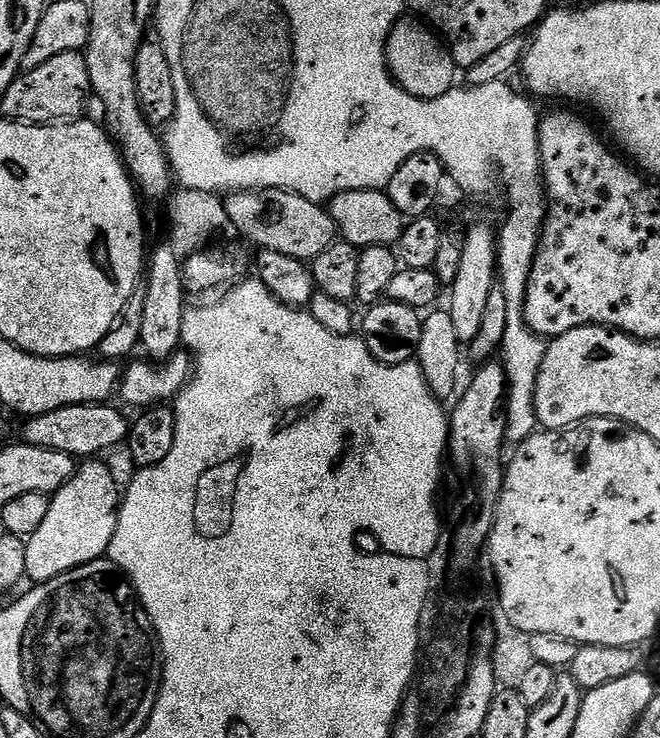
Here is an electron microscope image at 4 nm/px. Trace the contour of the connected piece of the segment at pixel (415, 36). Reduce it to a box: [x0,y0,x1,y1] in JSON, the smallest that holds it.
[384,19,458,100]

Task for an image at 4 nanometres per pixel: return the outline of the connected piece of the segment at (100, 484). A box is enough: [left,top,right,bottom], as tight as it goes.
[25,458,121,585]

